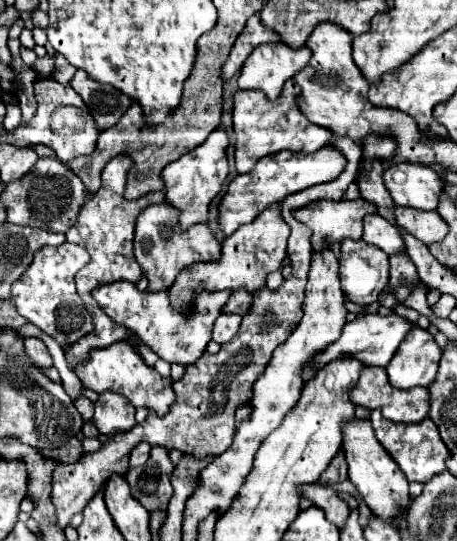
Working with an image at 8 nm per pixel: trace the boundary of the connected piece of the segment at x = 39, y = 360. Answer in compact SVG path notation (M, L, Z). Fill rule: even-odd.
M35 337L25 339L25 351L37 367L53 367L53 359L41 339L35 339Z

